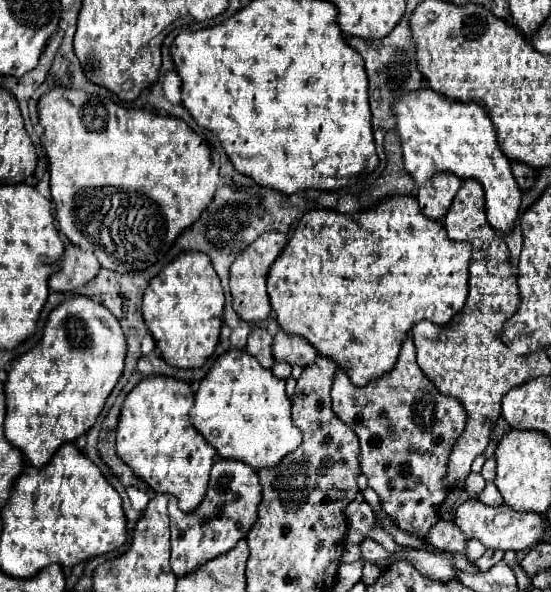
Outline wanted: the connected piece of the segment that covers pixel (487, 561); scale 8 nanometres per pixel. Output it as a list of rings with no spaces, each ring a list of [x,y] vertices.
[[[487,550],[477,562],[473,562],[473,566],[477,566],[479,570],[489,570],[491,566],[495,566],[497,562],[501,562],[501,558],[503,558],[503,550]]]

